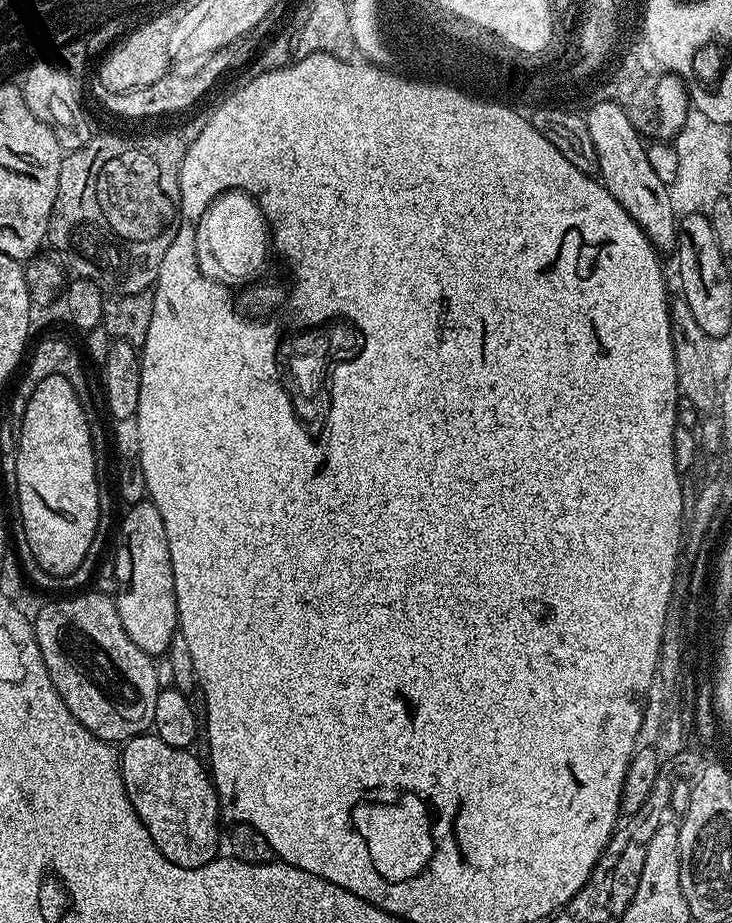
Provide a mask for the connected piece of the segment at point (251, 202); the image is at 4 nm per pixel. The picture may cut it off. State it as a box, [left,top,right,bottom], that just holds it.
[194,189,270,288]

